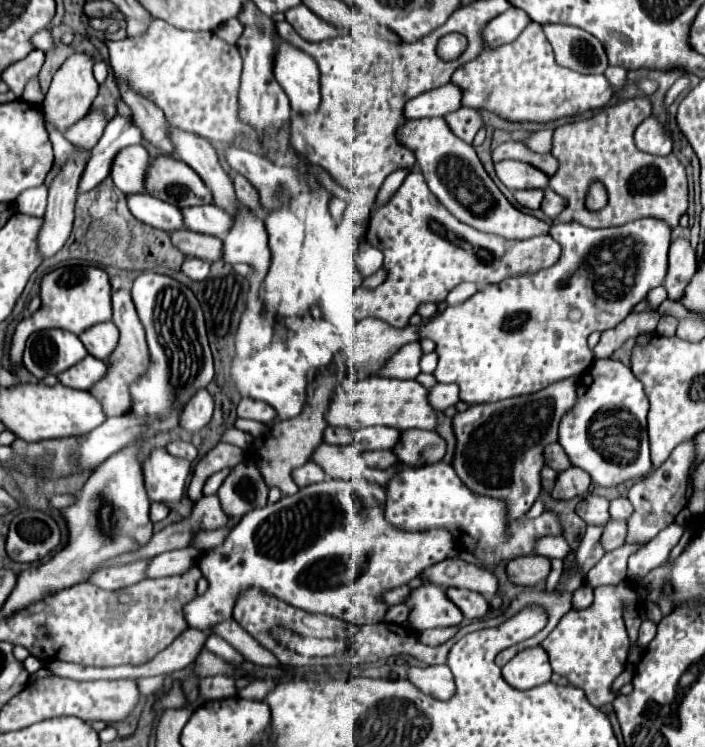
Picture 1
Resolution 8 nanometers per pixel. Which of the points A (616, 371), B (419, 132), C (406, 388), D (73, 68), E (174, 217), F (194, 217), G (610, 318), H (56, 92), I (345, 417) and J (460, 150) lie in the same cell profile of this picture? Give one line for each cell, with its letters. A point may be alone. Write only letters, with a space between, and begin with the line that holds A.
A
B J
C I
D H
E
F
G

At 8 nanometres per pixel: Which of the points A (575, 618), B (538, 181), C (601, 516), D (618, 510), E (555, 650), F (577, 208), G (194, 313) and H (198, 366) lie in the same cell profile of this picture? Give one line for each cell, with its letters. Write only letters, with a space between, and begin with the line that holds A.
A E
B
C
D
F
G H

